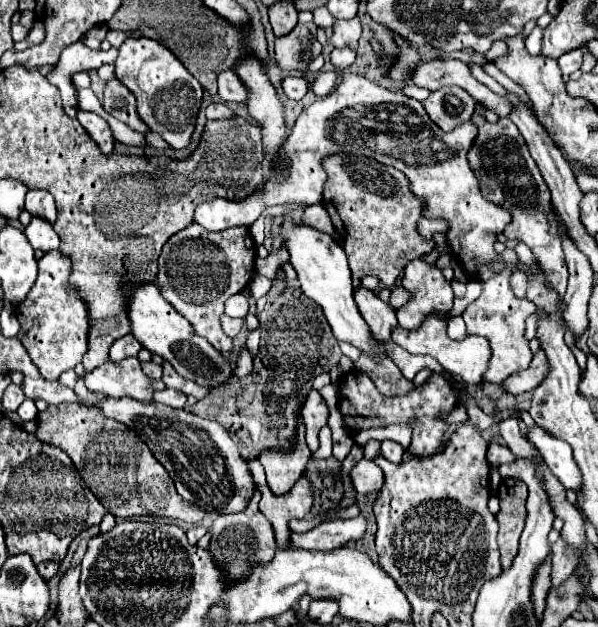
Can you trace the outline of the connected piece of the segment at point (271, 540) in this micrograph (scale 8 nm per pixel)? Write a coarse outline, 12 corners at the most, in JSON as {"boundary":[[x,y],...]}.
{"boundary":[[259,510],[219,516],[209,528],[217,566],[233,582],[269,564],[277,544]]}

